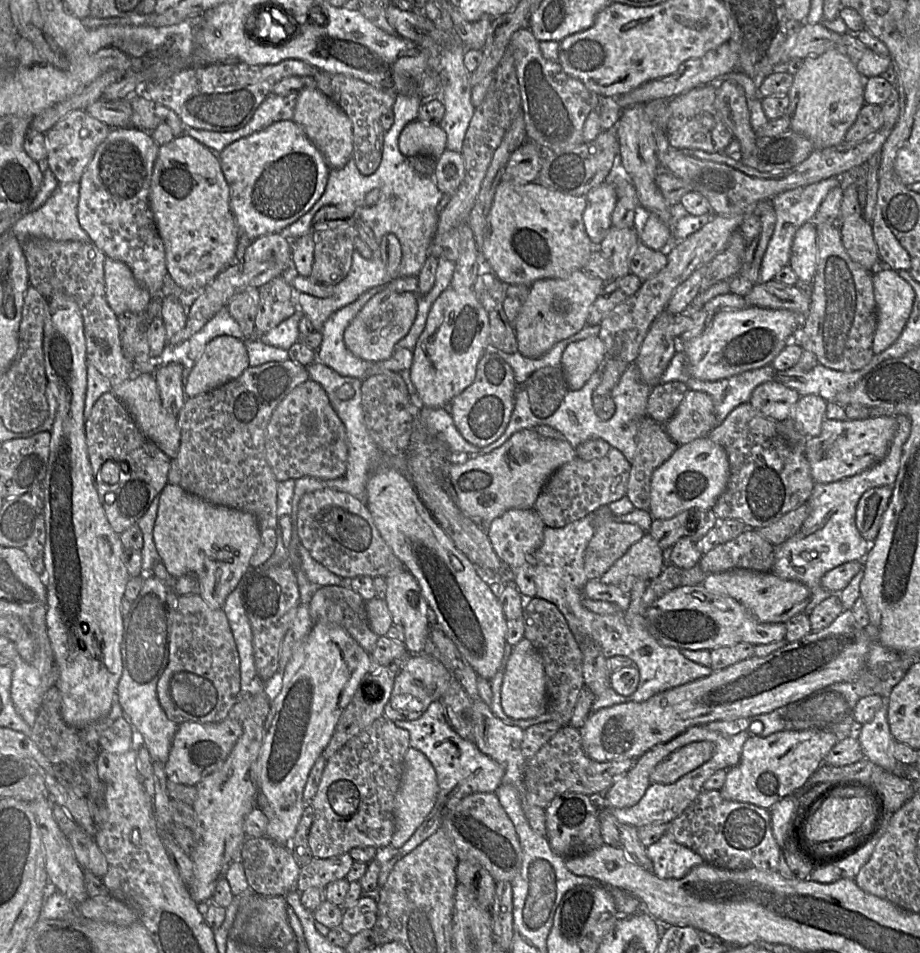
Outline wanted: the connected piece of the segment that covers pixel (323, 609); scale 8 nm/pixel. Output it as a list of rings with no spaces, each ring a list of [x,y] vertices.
[[[347,584],[317,588],[308,608],[313,624],[337,625],[366,653],[374,650],[379,636],[369,628],[365,601]]]

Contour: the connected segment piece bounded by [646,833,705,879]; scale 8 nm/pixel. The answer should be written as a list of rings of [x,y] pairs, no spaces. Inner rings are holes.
[[[667,833],[646,848],[653,863],[652,873],[660,879],[680,879],[695,866],[705,863],[703,858],[686,846],[678,844]]]

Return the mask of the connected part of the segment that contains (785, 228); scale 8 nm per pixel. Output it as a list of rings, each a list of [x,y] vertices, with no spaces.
[[[832,177],[811,185],[779,193],[770,199],[776,221],[773,234],[762,257],[759,269],[759,283],[766,283],[772,280],[782,267],[789,264],[791,247],[796,231],[803,224],[813,221],[820,204],[828,192],[840,184],[842,184],[840,177]]]

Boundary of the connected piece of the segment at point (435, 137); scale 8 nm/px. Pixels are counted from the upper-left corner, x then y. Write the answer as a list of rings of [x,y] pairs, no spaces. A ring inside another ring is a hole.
[[[416,119],[401,130],[398,148],[405,157],[423,154],[437,160],[446,149],[446,138],[446,132],[439,124],[424,123]]]

